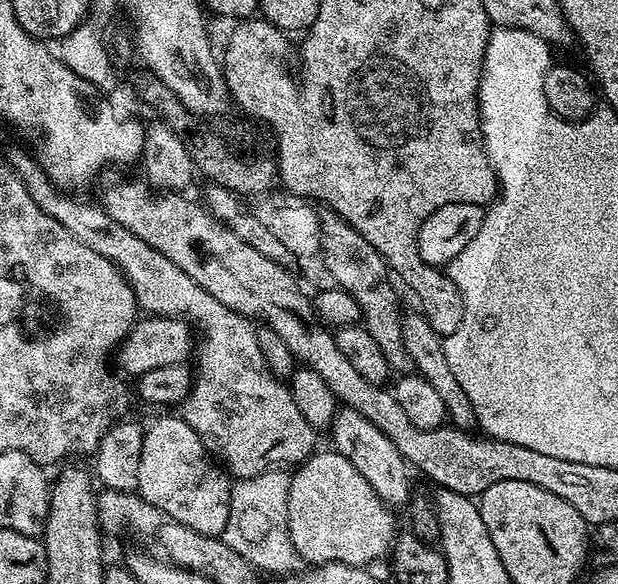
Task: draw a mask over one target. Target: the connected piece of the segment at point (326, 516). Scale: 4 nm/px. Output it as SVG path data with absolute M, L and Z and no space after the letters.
M327 451L307 456L298 470L293 470L288 491L288 531L292 547L310 567L351 565L370 567L373 561L391 552L396 528L385 501L372 491L364 475L344 459Z

